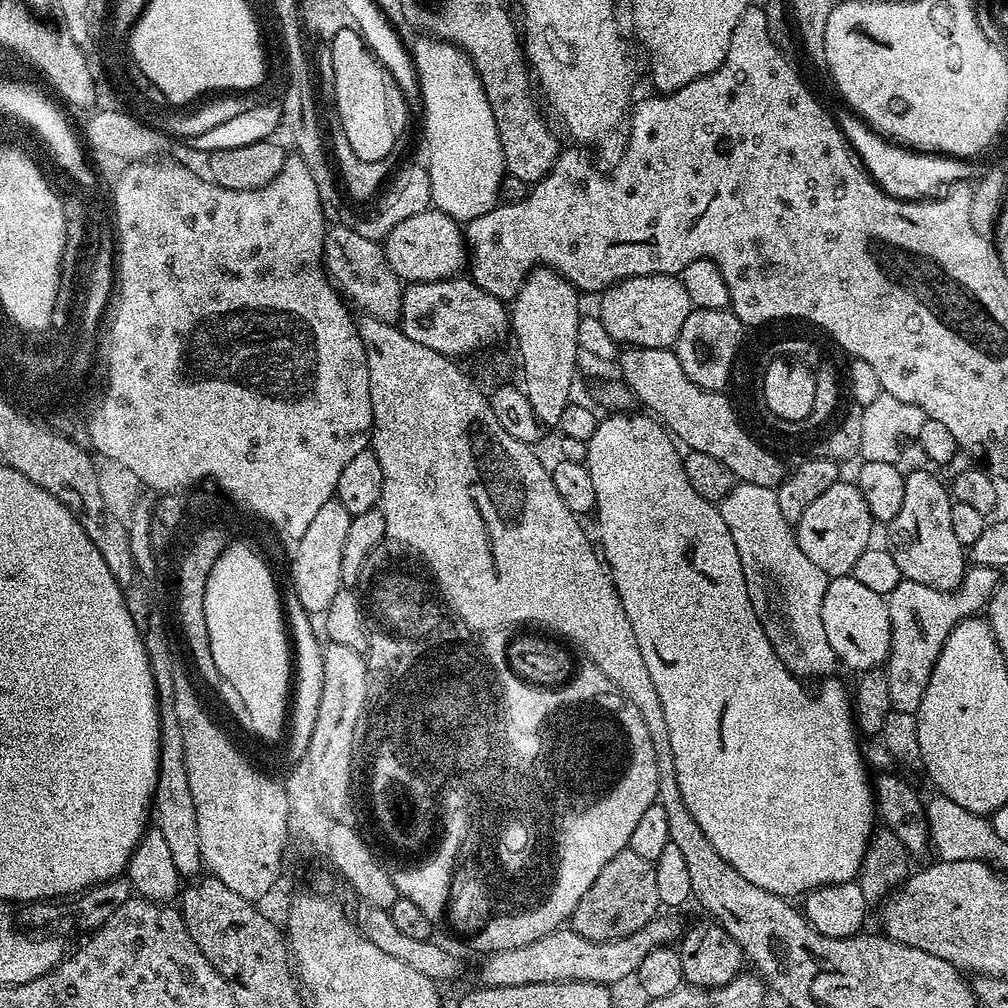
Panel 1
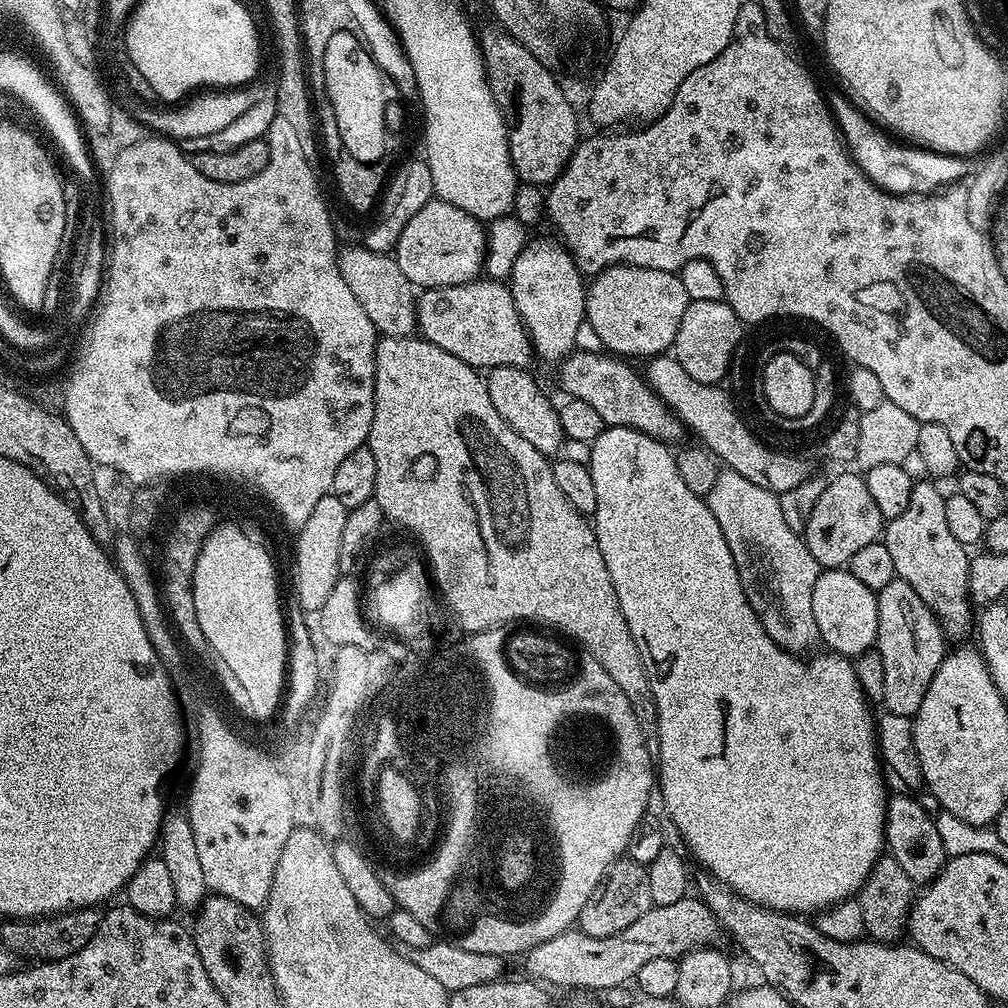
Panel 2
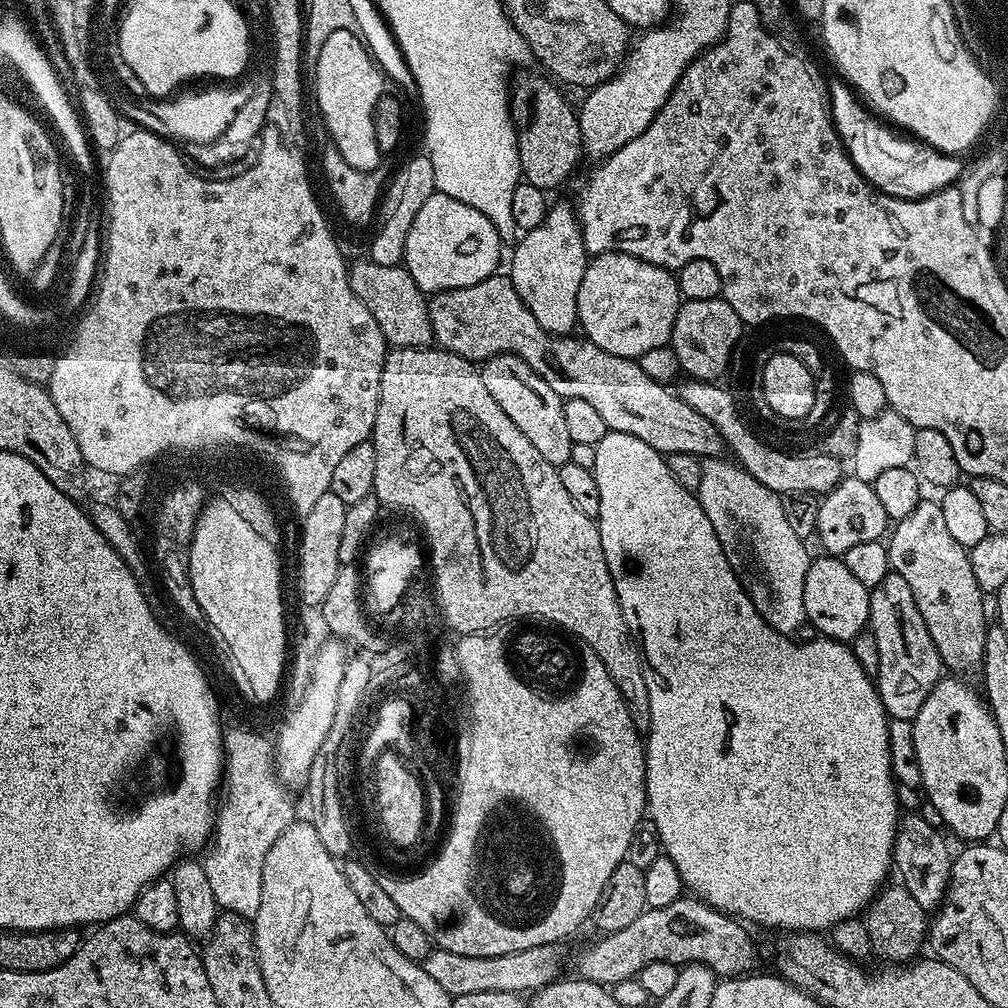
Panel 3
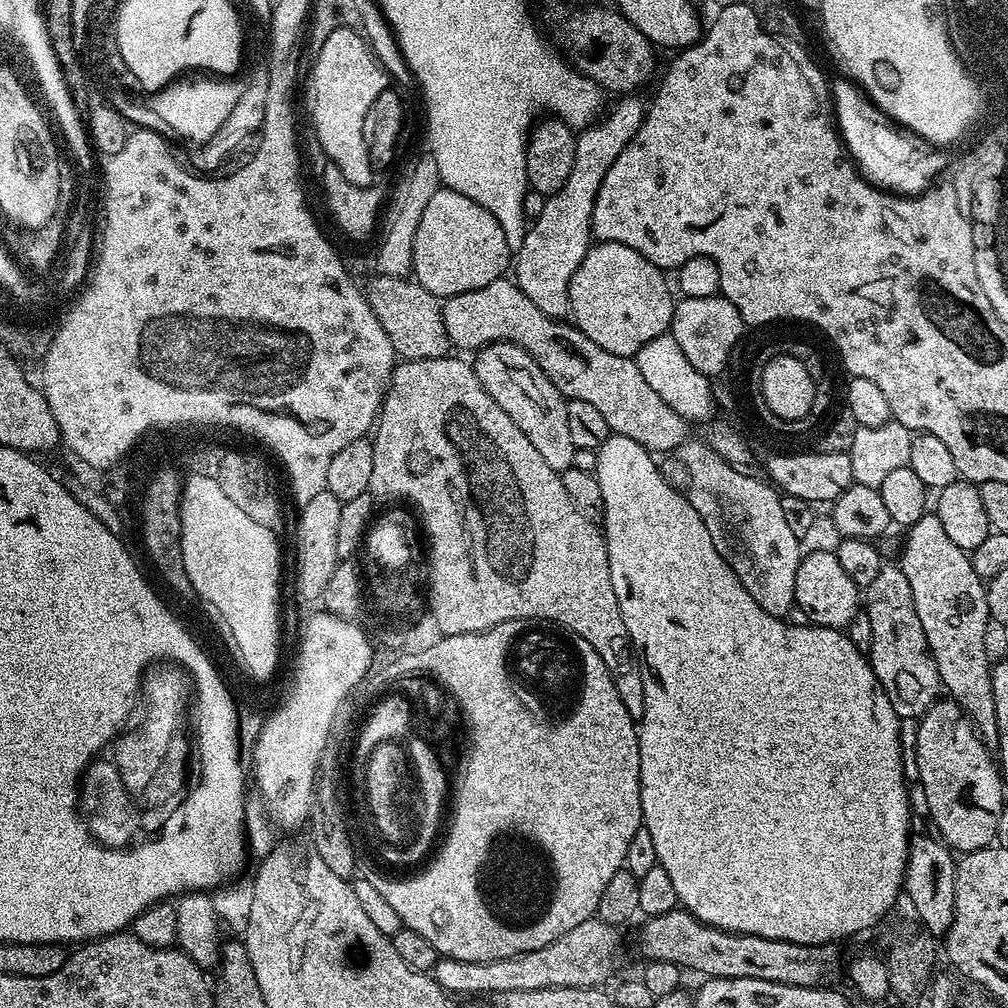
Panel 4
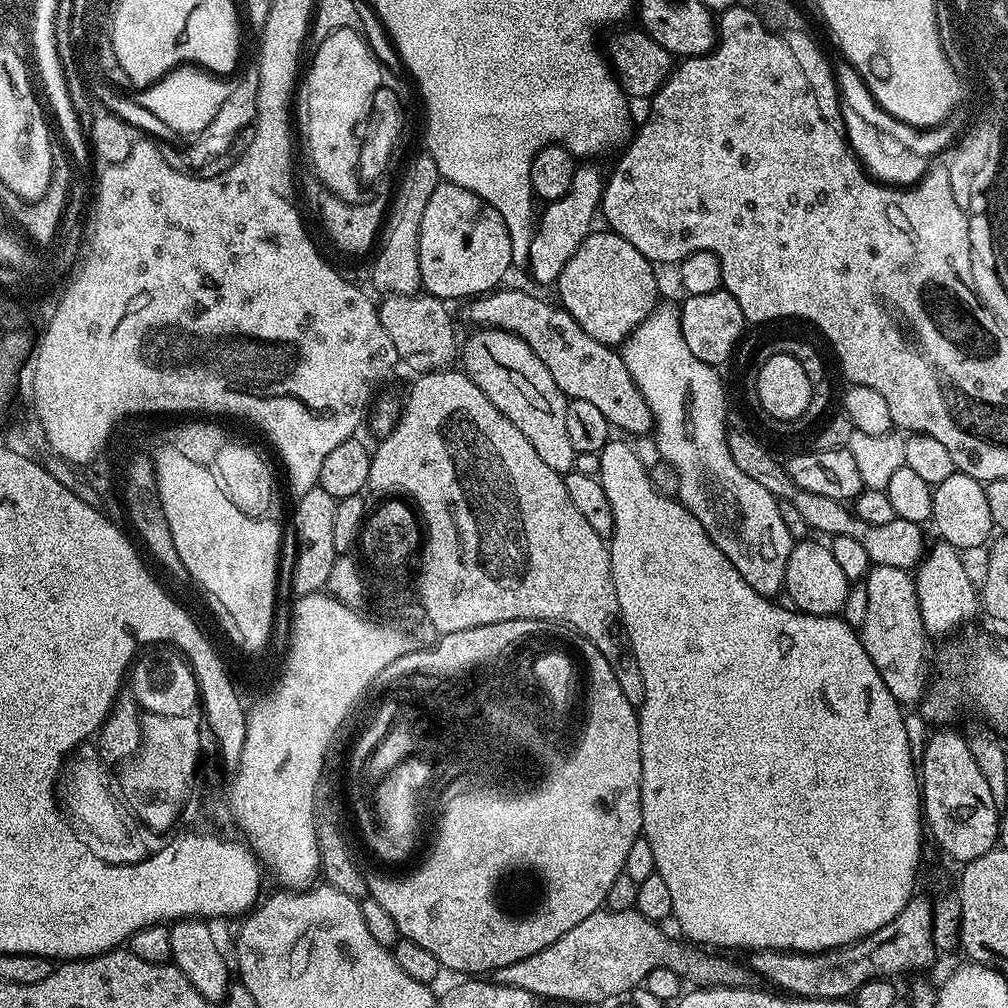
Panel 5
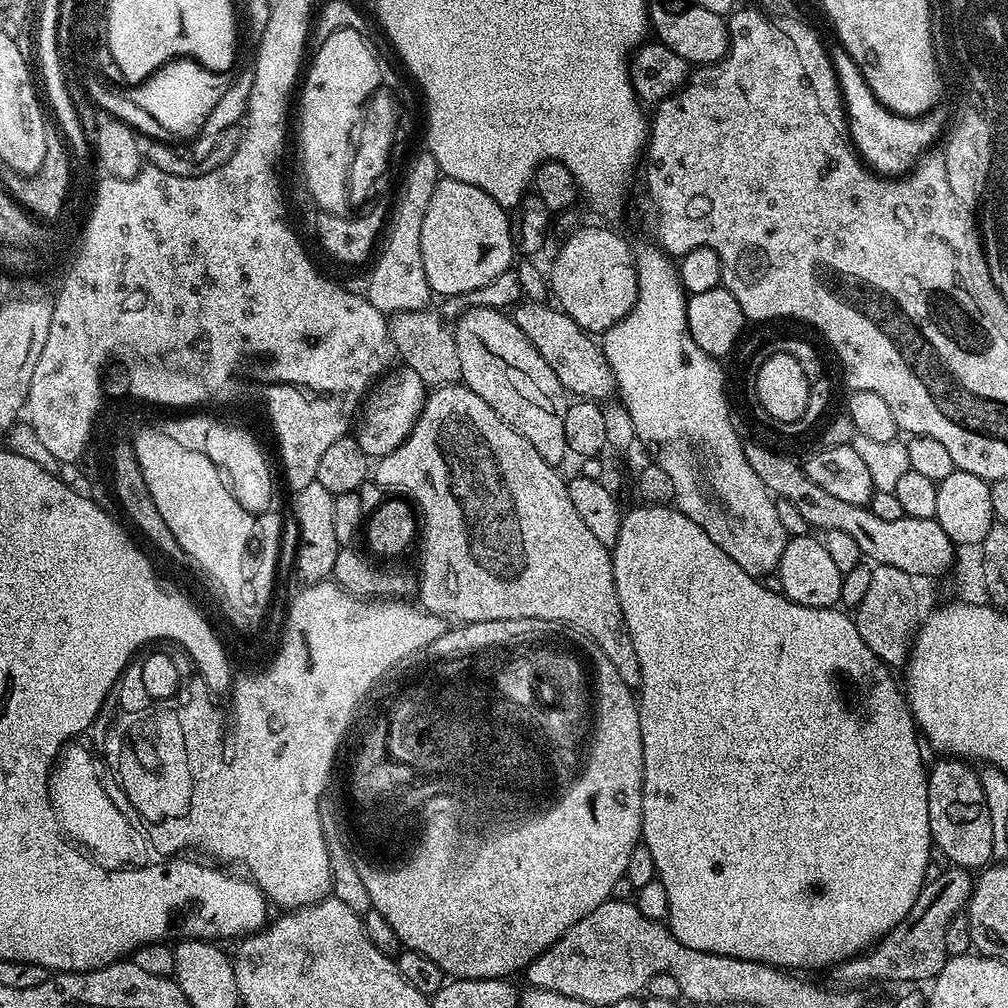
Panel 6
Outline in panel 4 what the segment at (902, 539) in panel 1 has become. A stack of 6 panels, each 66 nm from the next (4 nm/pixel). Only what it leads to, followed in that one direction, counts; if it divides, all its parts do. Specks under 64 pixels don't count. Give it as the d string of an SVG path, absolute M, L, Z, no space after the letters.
M926 514L918 518L912 527L907 529L904 549L900 552L898 566L902 574L906 574L906 582L910 582L910 594L914 594L914 610L918 610L918 618L922 621L922 630L926 634L926 642L930 654L936 663L941 685L947 695L955 700L960 709L968 715L982 743L992 750L998 742L998 722L990 674L992 664L988 660L988 590L982 579L973 557L962 551L946 534L942 522L934 514Z

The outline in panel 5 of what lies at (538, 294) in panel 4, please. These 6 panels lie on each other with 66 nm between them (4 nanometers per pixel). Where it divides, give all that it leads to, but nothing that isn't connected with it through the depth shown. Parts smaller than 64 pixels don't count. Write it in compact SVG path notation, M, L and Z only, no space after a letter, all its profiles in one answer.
M584 162L579 165L572 179L572 188L566 190L566 194L562 194L562 198L547 201L543 205L544 213L540 212L538 219L535 221L535 232L533 241L530 242L528 272L540 284L555 285L556 279L562 274L562 266L566 266L566 262L570 262L570 258L574 258L574 250L578 250L578 246L582 246L582 242L593 231L594 224L592 219L597 219L598 209L600 207L600 198L604 194L605 173L599 172L595 168L595 163Z

